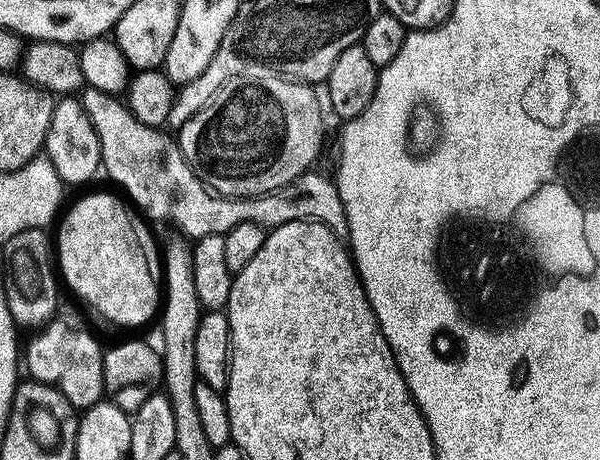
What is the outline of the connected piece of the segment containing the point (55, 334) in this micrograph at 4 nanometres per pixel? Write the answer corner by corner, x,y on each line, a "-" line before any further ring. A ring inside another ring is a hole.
50,322
48,325
42,326
36,332
37,335
29,343
29,348
24,348
23,363
29,366
29,371
34,380
39,383
48,383
50,387
56,387
58,391
63,393
63,397
67,397
67,401
74,409
84,409
86,407
94,407
96,403
102,402
105,395
105,382
103,381
103,347
97,344
97,339
89,331
76,331
73,327
68,327
65,323

